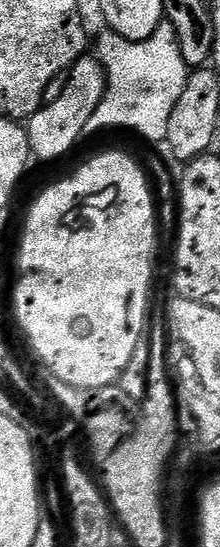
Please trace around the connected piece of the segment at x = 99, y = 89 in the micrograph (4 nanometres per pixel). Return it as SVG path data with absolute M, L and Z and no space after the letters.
M90 54L81 56L69 68L65 80L62 93L51 104L49 101L25 121L30 150L37 159L39 156L42 160L58 160L61 156L68 155L77 146L78 139L84 136L88 118L96 114L96 106L106 93L106 72L102 69L102 63Z

